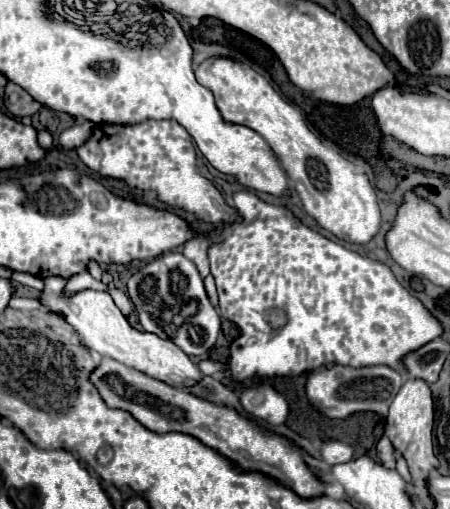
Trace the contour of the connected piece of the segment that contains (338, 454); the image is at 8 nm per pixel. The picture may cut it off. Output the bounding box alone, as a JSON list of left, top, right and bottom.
[321,442,353,466]

